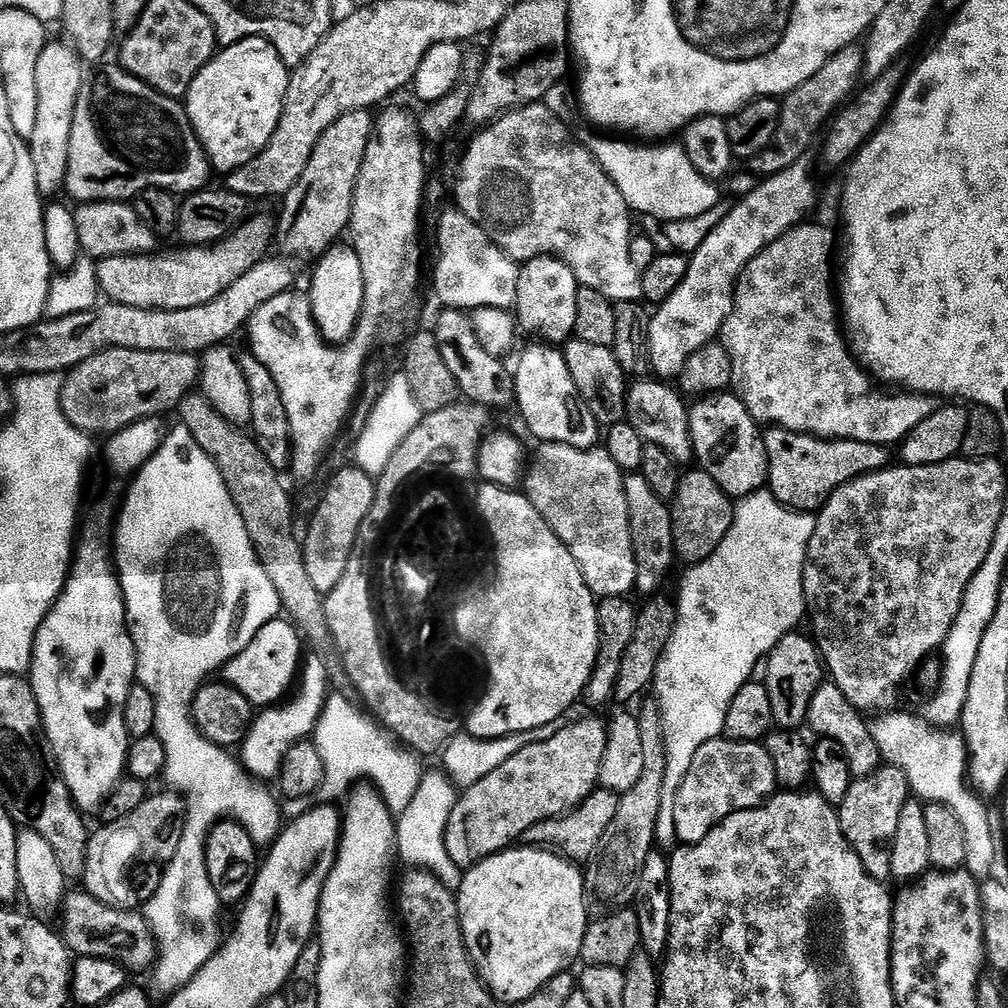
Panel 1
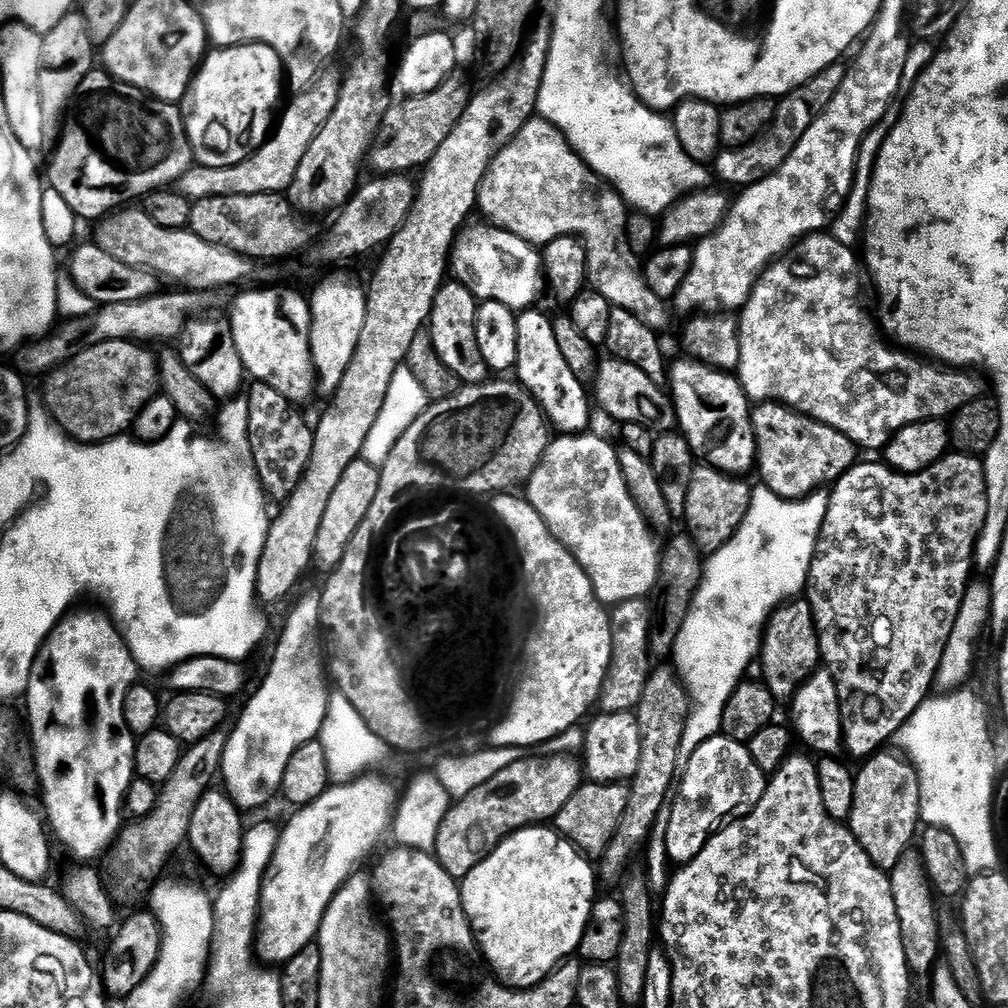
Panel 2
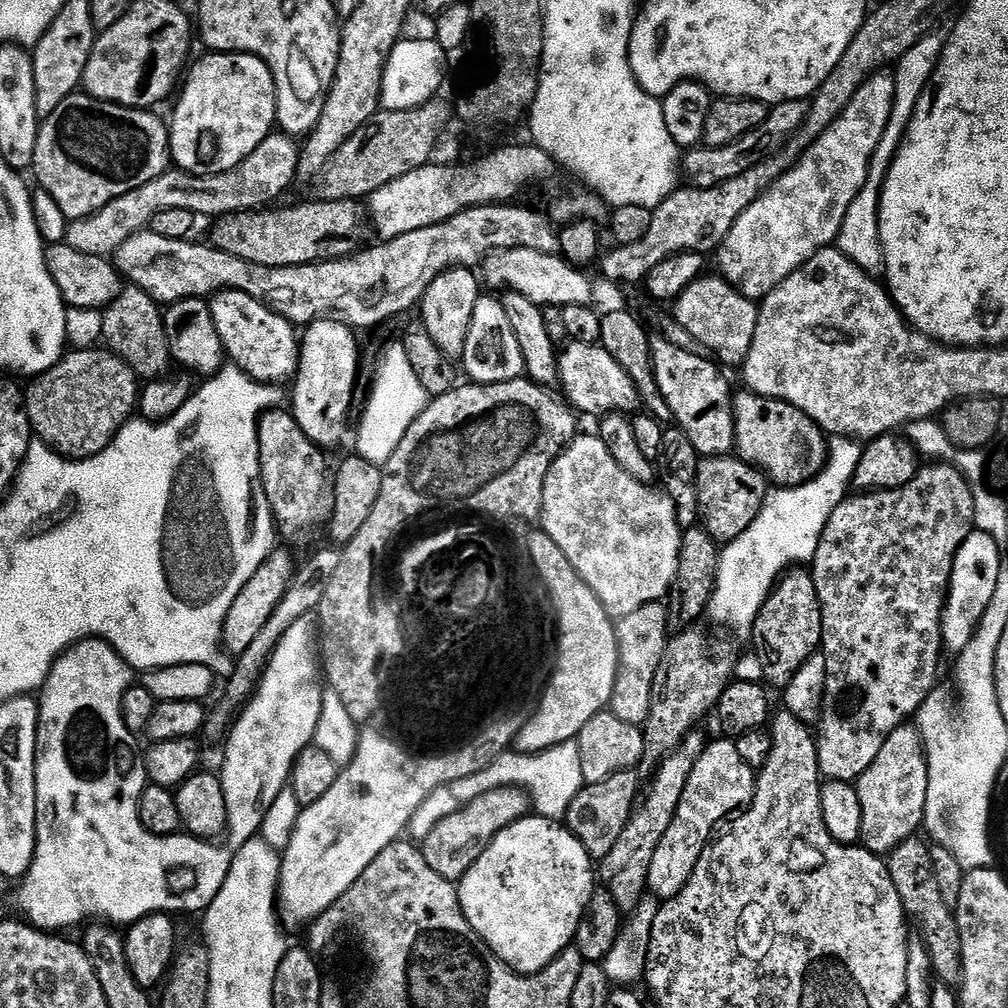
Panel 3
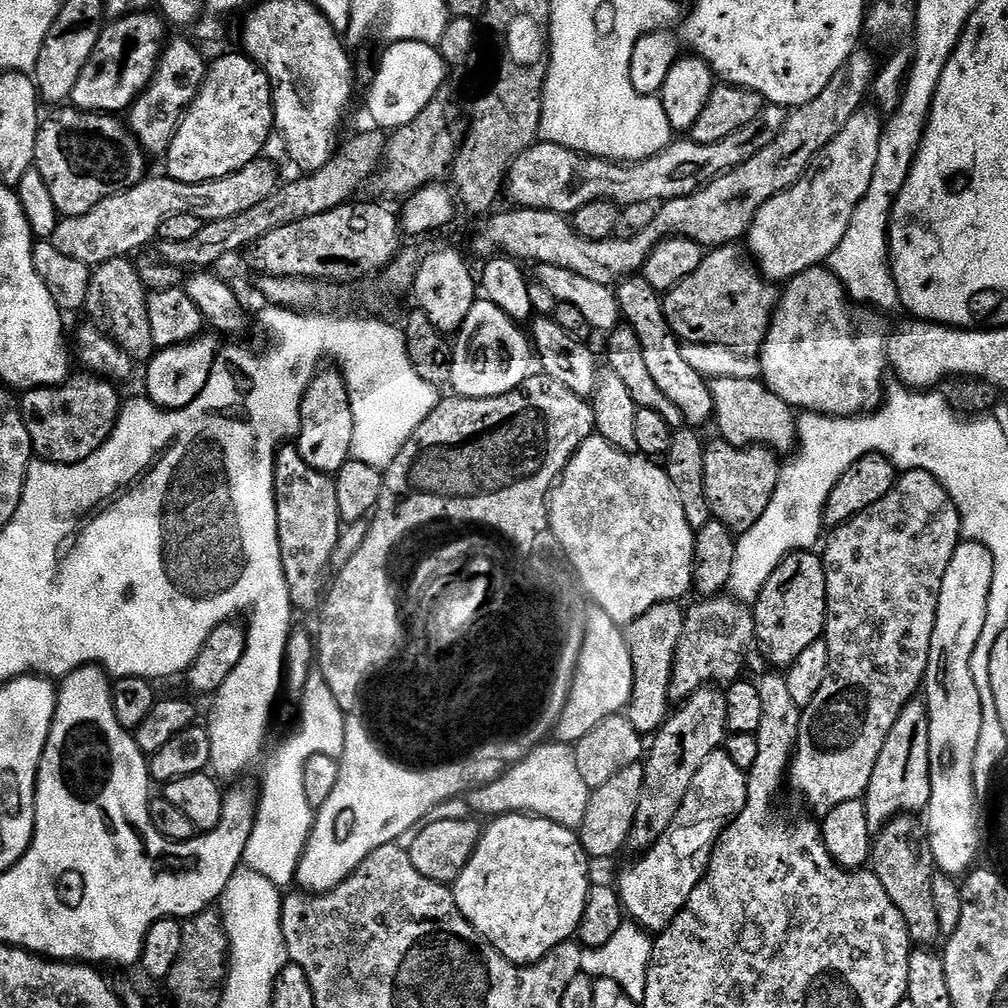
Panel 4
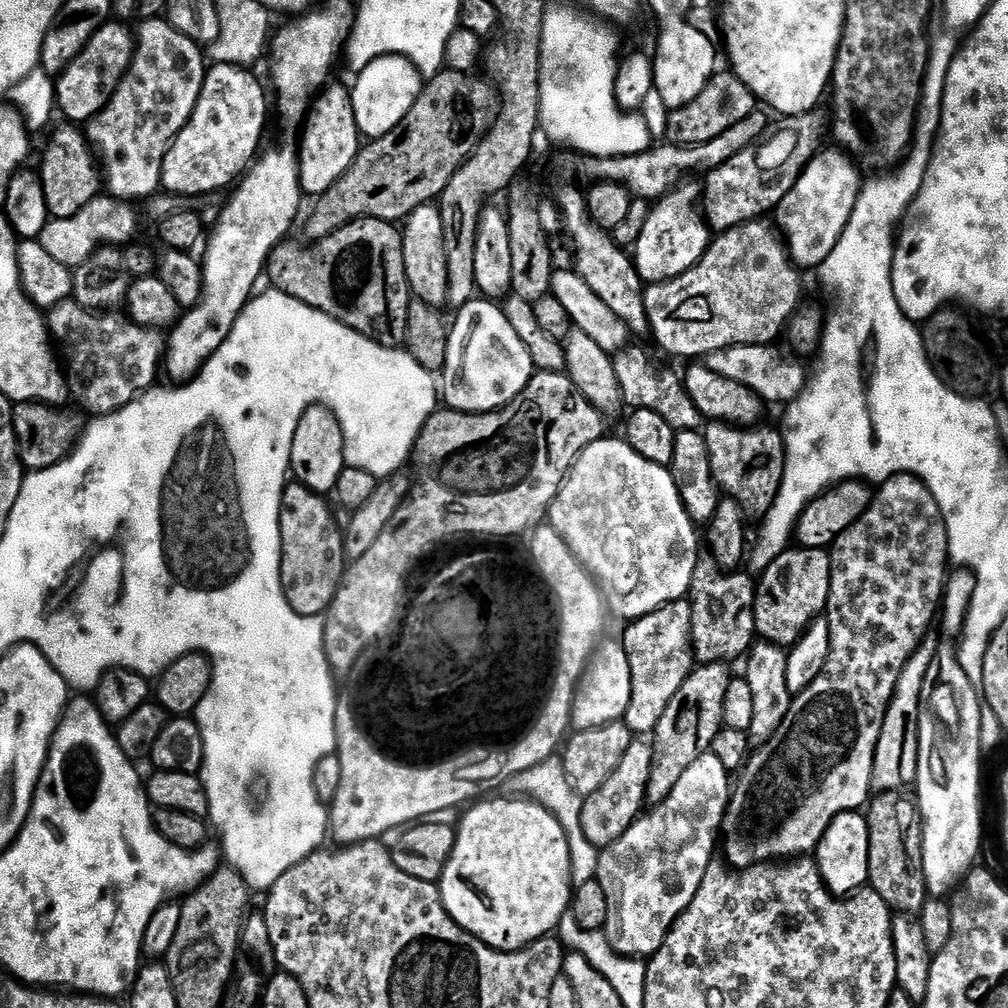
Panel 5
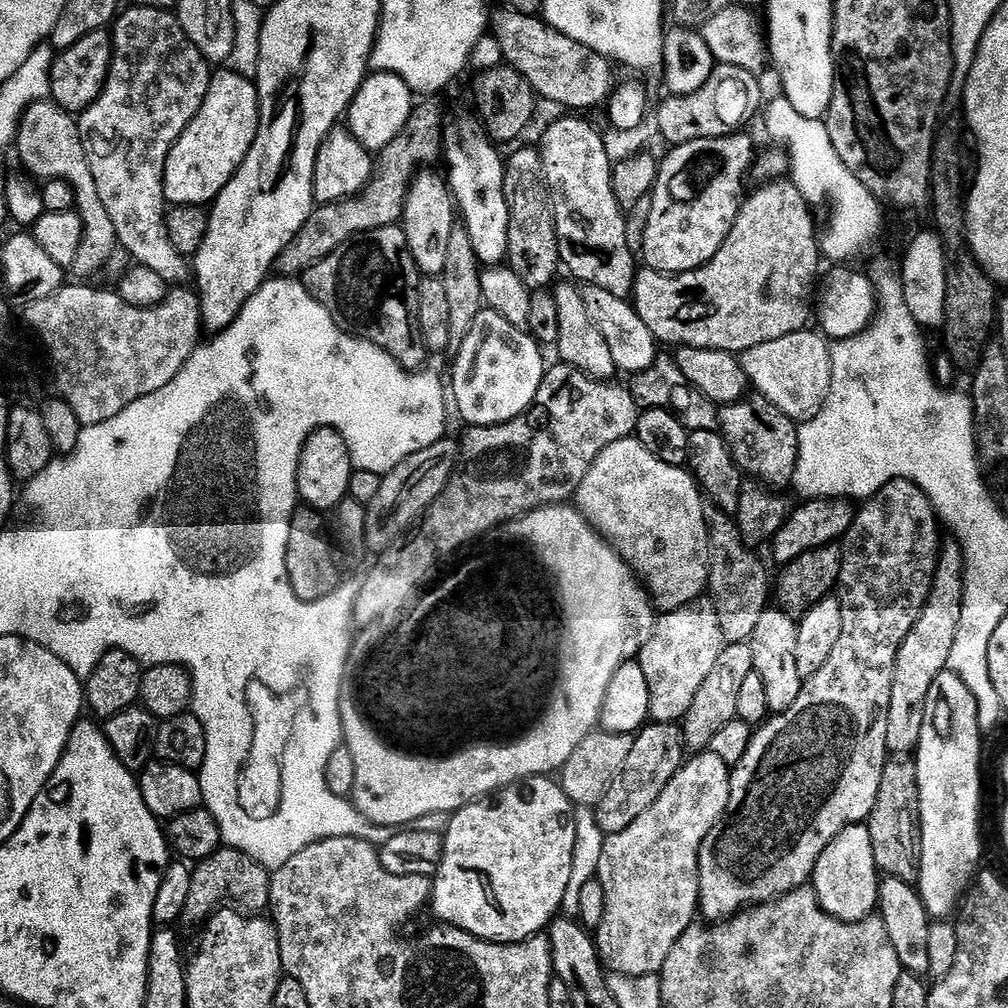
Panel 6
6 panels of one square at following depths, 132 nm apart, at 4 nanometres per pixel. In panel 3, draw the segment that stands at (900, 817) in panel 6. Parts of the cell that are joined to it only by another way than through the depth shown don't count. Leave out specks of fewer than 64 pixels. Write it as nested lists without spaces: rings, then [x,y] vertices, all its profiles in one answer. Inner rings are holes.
[[[920,838],[902,842],[886,857],[888,873],[894,882],[894,890],[898,890],[898,898],[902,902],[905,913],[920,923],[919,939],[929,952],[930,962],[935,979],[939,983],[956,986],[964,975],[962,966],[962,942],[958,934],[955,911],[942,902],[942,893],[938,891],[938,881],[934,879],[932,865],[932,848],[924,845]]]

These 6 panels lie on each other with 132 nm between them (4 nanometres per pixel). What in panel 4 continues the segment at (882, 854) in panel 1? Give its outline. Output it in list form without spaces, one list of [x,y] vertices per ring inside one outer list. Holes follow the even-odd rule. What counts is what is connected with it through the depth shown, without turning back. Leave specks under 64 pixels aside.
[[[913,698],[898,714],[898,722],[894,722],[894,730],[890,730],[886,746],[882,746],[882,754],[878,754],[878,762],[874,762],[870,786],[862,797],[869,828],[879,830],[895,816],[920,814],[927,809],[930,802],[929,742],[928,705],[923,699]]]

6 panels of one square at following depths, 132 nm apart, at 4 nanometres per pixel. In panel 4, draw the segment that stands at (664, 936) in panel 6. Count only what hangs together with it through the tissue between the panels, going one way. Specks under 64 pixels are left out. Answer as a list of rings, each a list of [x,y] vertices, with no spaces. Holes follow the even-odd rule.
[[[727,751],[710,754],[710,758],[702,762],[702,770],[694,774],[694,782],[690,782],[690,790],[678,814],[674,814],[670,830],[641,855],[644,857],[633,868],[626,869],[620,876],[620,902],[635,923],[652,934],[659,934],[671,926],[704,877],[716,841],[744,809],[747,797],[748,777],[730,762]]]

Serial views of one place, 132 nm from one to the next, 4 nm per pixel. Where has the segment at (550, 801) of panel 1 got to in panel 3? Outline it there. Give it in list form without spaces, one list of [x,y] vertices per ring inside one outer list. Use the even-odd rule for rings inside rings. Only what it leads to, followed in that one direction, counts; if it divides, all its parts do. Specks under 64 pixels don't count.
[[[520,786],[490,790],[490,794],[474,798],[474,802],[463,805],[459,811],[442,818],[422,841],[422,851],[426,862],[430,862],[430,870],[434,870],[434,874],[442,874],[442,878],[459,882],[468,873],[470,866],[474,866],[474,862],[482,858],[482,854],[499,832],[529,815],[530,796],[524,792],[527,791]]]

